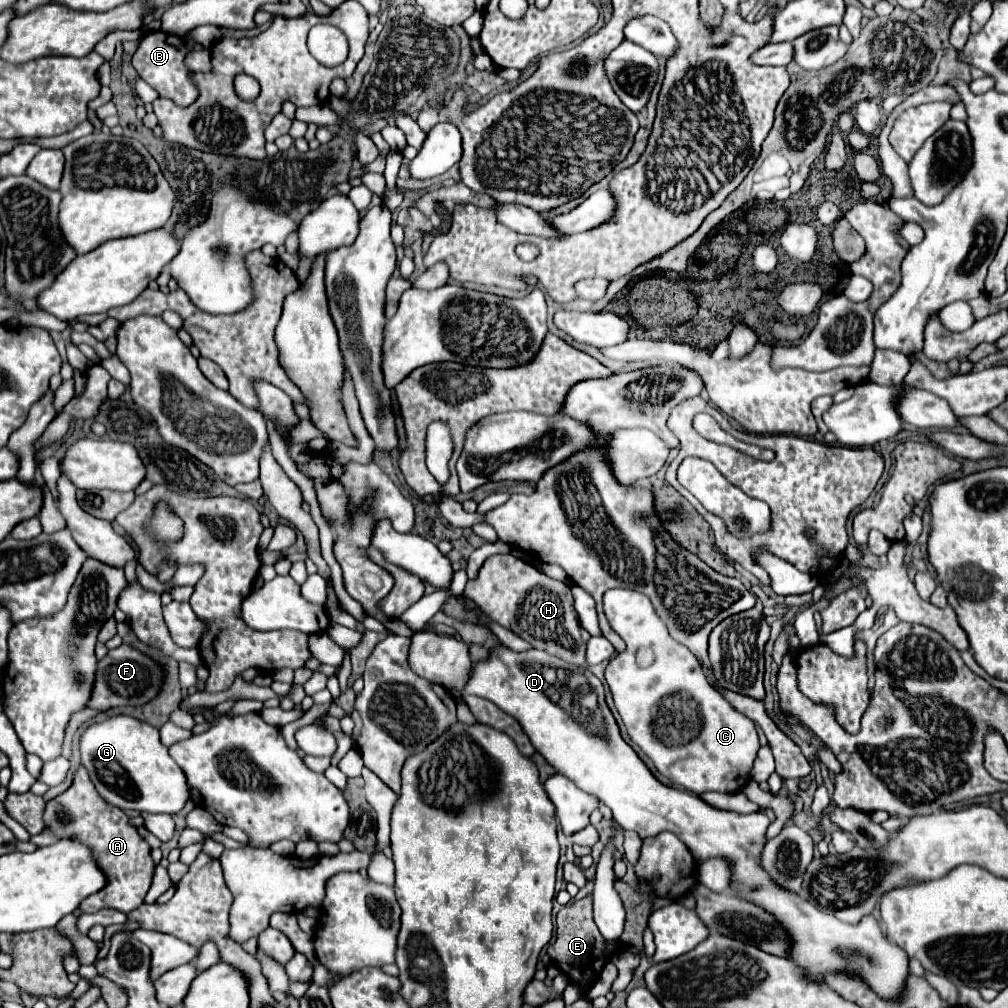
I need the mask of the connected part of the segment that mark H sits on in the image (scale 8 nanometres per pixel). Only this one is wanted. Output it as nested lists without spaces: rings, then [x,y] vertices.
[[[491,555],[479,569],[477,577],[467,581],[465,597],[475,601],[483,613],[495,623],[511,629],[515,635],[549,655],[555,655],[571,665],[587,665],[585,651],[589,633],[579,625],[579,615],[573,607],[569,583],[549,579],[531,563],[509,555]]]

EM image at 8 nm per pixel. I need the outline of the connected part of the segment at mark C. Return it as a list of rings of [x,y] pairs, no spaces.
[[[609,589],[603,595],[603,609],[611,627],[627,643],[627,649],[623,653],[617,653],[615,659],[609,661],[605,681],[609,683],[613,701],[633,743],[643,749],[643,753],[655,763],[659,773],[695,795],[707,791],[741,791],[743,785],[751,781],[753,761],[761,747],[755,723],[739,713],[719,691],[715,691],[707,683],[697,657],[669,635],[667,625],[659,619],[645,593],[633,589]]]

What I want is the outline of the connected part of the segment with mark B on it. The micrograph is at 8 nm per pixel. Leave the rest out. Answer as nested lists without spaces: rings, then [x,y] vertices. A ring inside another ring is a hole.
[[[155,31],[155,33],[145,33],[135,55],[133,55],[133,67],[137,71],[137,75],[149,83],[155,91],[159,91],[159,95],[173,99],[177,105],[191,105],[191,101],[195,101],[197,97],[197,89],[195,85],[191,85],[187,67],[183,65],[183,57],[189,53],[189,49],[185,47],[183,39],[177,35],[167,35],[163,31]]]

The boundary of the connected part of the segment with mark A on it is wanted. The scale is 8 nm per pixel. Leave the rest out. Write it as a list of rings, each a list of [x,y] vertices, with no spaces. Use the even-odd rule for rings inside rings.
[[[83,767],[75,771],[73,783],[65,793],[45,803],[43,823],[45,829],[51,831],[57,839],[71,839],[87,845],[91,849],[95,863],[99,865],[99,869],[107,879],[101,891],[81,901],[79,909],[83,913],[95,913],[103,907],[129,913],[145,901],[155,869],[151,859],[151,849],[145,843],[145,839],[137,833],[137,829],[131,825],[125,811],[107,805],[99,797],[99,793],[95,793],[95,787],[91,785],[91,779],[87,777],[87,771]]]

